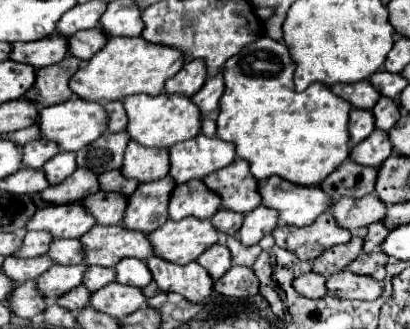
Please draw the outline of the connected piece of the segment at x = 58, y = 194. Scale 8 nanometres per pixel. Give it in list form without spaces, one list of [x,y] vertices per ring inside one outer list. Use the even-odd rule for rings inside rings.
[[[76,169],[70,177],[66,177],[58,185],[50,185],[44,191],[40,191],[42,201],[62,205],[62,203],[76,203],[82,201],[86,195],[92,195],[98,191],[98,177],[92,171]]]

